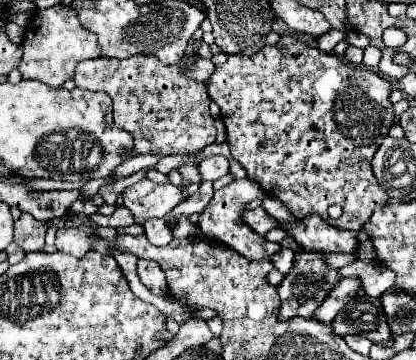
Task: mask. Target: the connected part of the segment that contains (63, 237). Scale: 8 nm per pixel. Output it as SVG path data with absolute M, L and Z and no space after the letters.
M86 225L80 227L60 227L56 231L56 249L74 257L84 257L90 251L88 235L94 231Z

